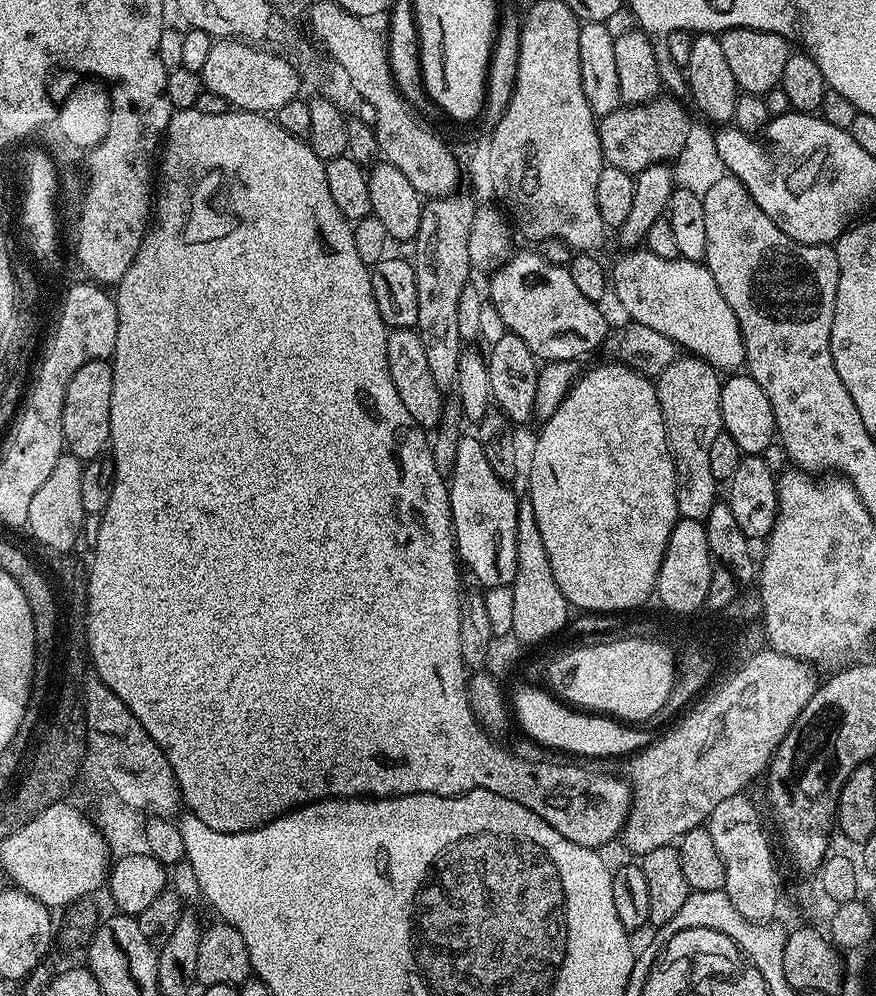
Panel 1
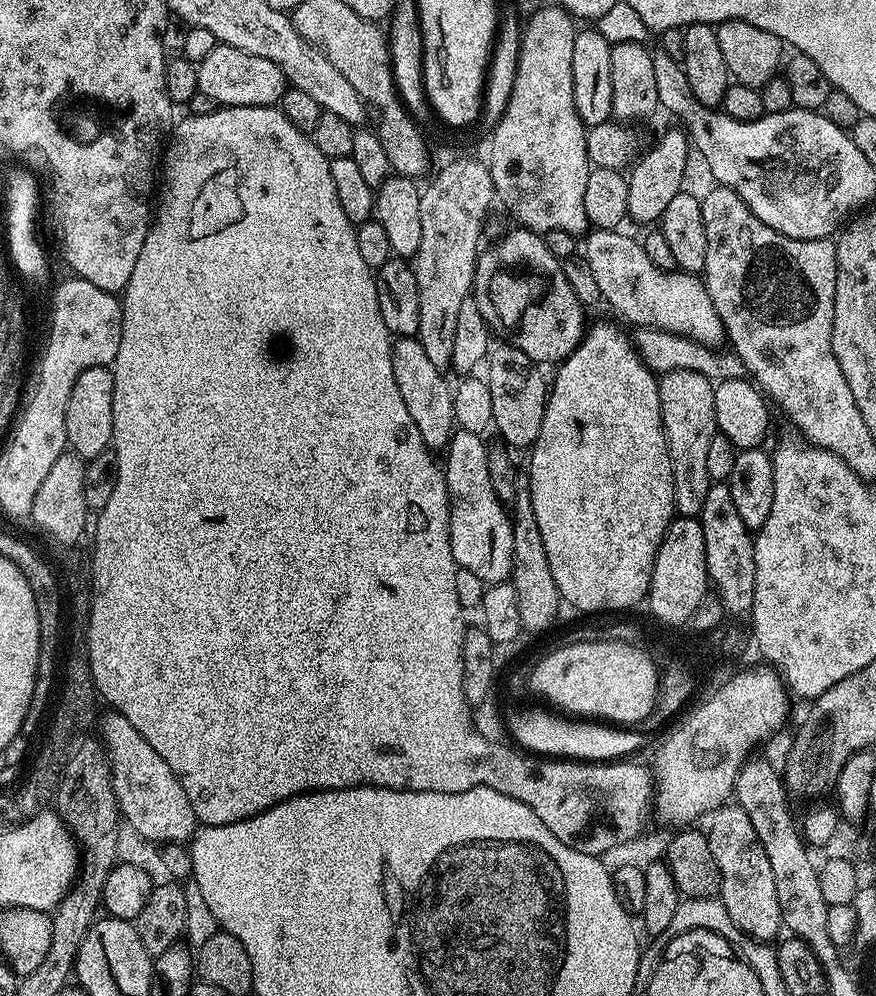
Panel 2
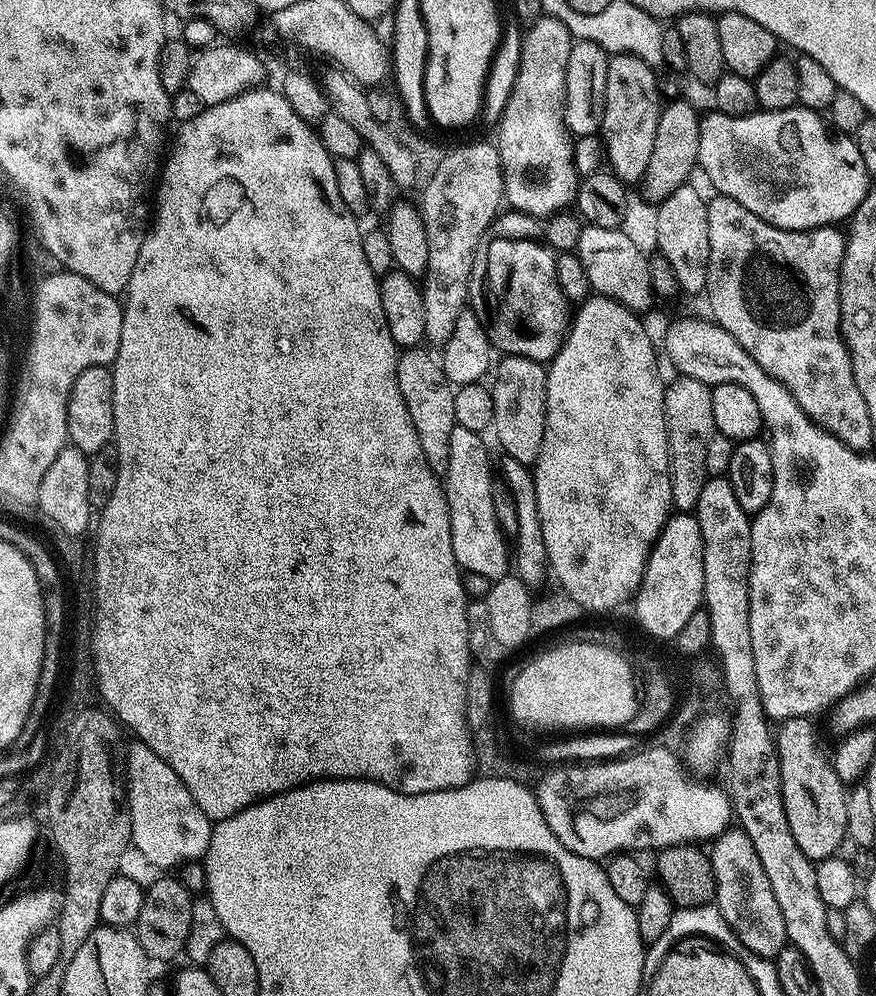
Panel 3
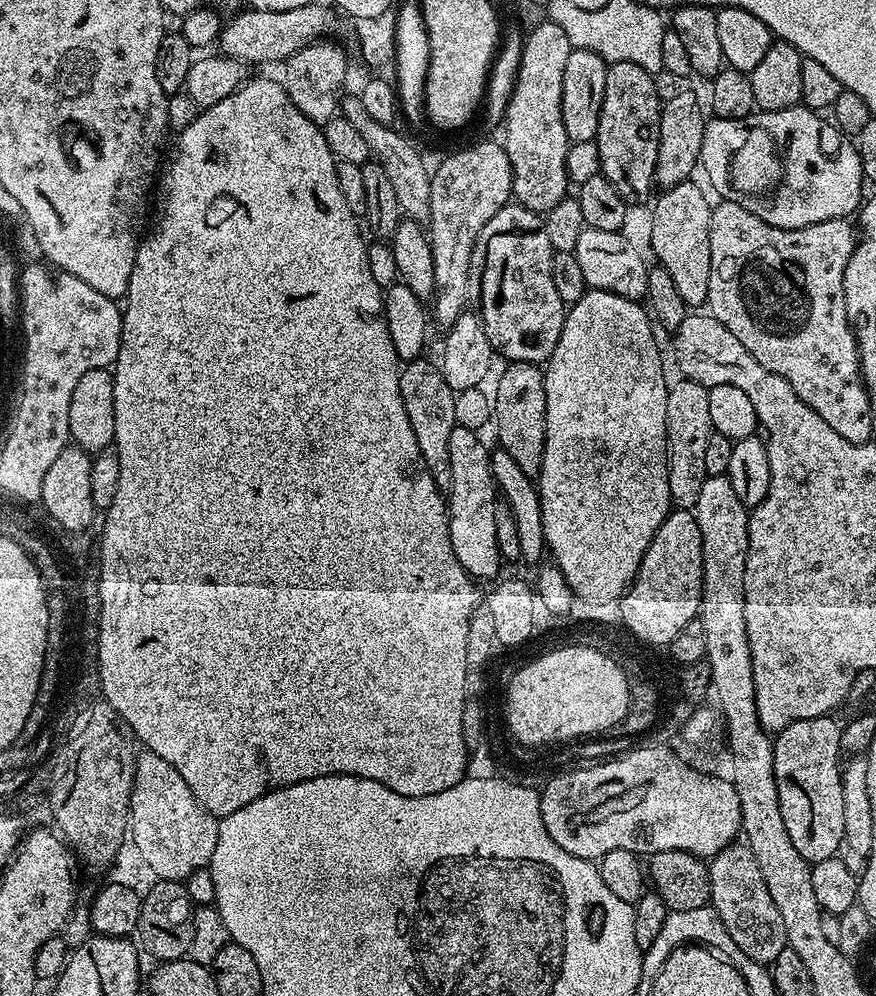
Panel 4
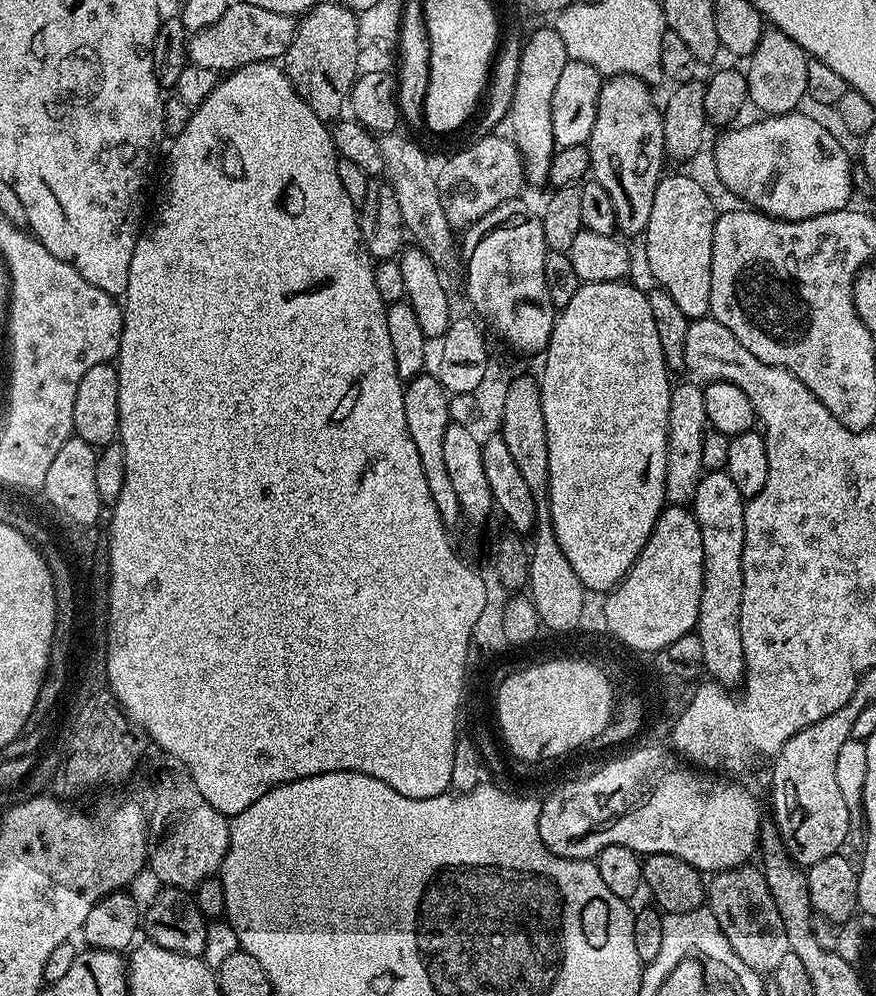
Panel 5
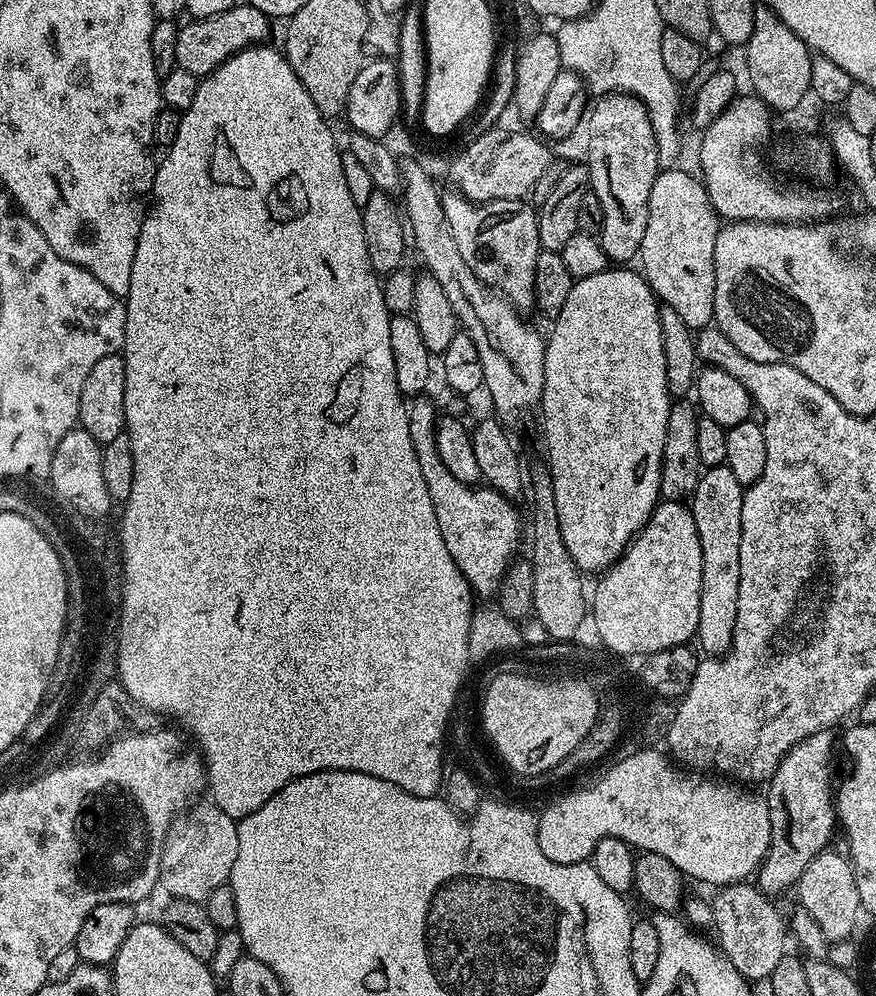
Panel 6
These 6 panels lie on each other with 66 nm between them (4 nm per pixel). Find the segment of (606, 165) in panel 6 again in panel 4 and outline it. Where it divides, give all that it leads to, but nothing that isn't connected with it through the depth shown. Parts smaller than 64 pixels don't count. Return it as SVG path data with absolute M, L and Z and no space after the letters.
M629 60L611 62L606 70L606 94L602 94L602 114L595 138L600 155L599 171L625 198L644 196L654 184L655 163L658 160L659 118L662 107L662 97L660 98L660 92L656 89L656 80L657 77L653 73L642 70L642 66Z

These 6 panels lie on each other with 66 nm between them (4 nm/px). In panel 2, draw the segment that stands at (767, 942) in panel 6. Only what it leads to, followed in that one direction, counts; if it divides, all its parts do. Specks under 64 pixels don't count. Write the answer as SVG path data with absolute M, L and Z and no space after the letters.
M729 802L711 813L708 822L706 835L720 875L718 898L726 906L726 914L730 914L734 926L738 926L747 939L775 941L781 935L779 932L782 932L784 922L778 906L778 886L774 886L770 858L766 858L766 850L762 850L762 842L758 842L758 834L750 823L750 817L740 804Z

